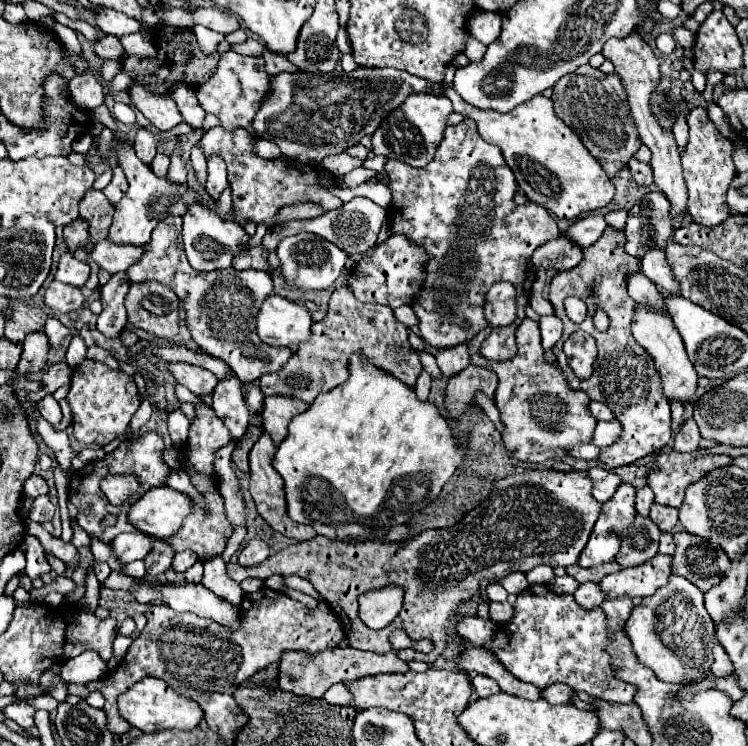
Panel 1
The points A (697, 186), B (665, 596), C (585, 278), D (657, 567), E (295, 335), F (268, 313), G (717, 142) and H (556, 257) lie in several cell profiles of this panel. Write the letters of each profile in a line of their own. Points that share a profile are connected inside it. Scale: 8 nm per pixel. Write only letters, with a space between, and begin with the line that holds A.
A G
B
C
D
E F
H

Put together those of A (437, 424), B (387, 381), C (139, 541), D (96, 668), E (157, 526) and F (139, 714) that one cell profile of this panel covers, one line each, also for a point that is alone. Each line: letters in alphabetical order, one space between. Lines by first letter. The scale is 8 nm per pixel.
A B
C
D
E
F

